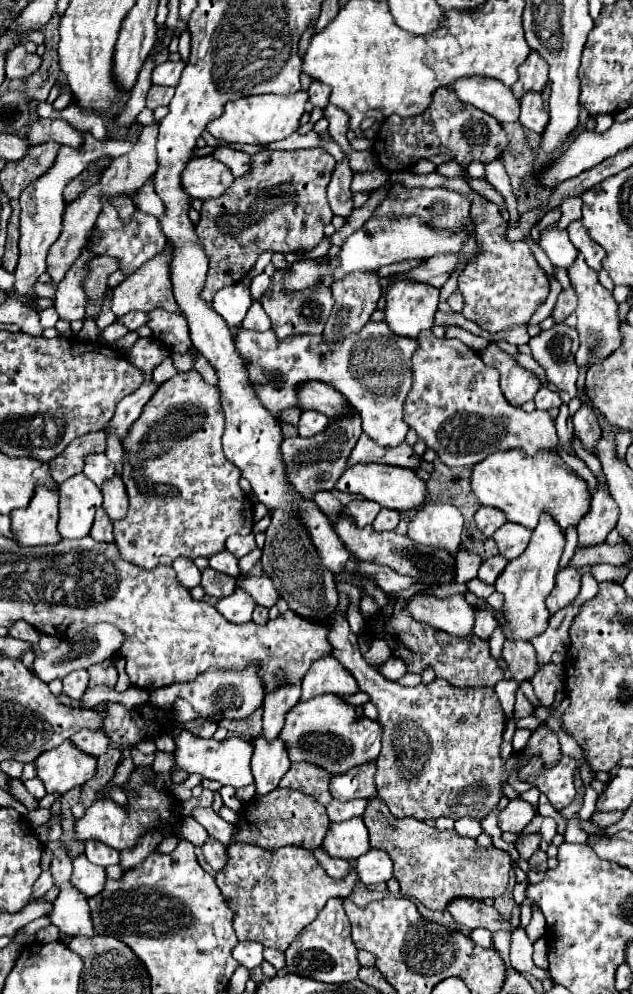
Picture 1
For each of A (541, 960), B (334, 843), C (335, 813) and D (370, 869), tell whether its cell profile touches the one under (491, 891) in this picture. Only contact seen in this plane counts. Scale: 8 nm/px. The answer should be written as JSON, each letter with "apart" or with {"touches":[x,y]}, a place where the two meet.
{"A":"apart","B":{"touches":[367,831]},"C":{"touches":[364,808]},"D":{"touches":[388,855]}}

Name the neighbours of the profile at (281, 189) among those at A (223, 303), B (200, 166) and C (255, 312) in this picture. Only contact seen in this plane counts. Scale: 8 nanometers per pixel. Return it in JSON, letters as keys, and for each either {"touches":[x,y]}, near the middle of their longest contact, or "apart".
{"A":{"touches":[221,289]},"B":{"touches":[223,193]},"C":"apart"}

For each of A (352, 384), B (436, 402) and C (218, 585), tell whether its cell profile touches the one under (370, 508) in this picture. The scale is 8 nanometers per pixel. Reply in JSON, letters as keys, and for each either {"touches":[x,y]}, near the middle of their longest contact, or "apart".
{"A":"apart","B":"apart","C":"apart"}

